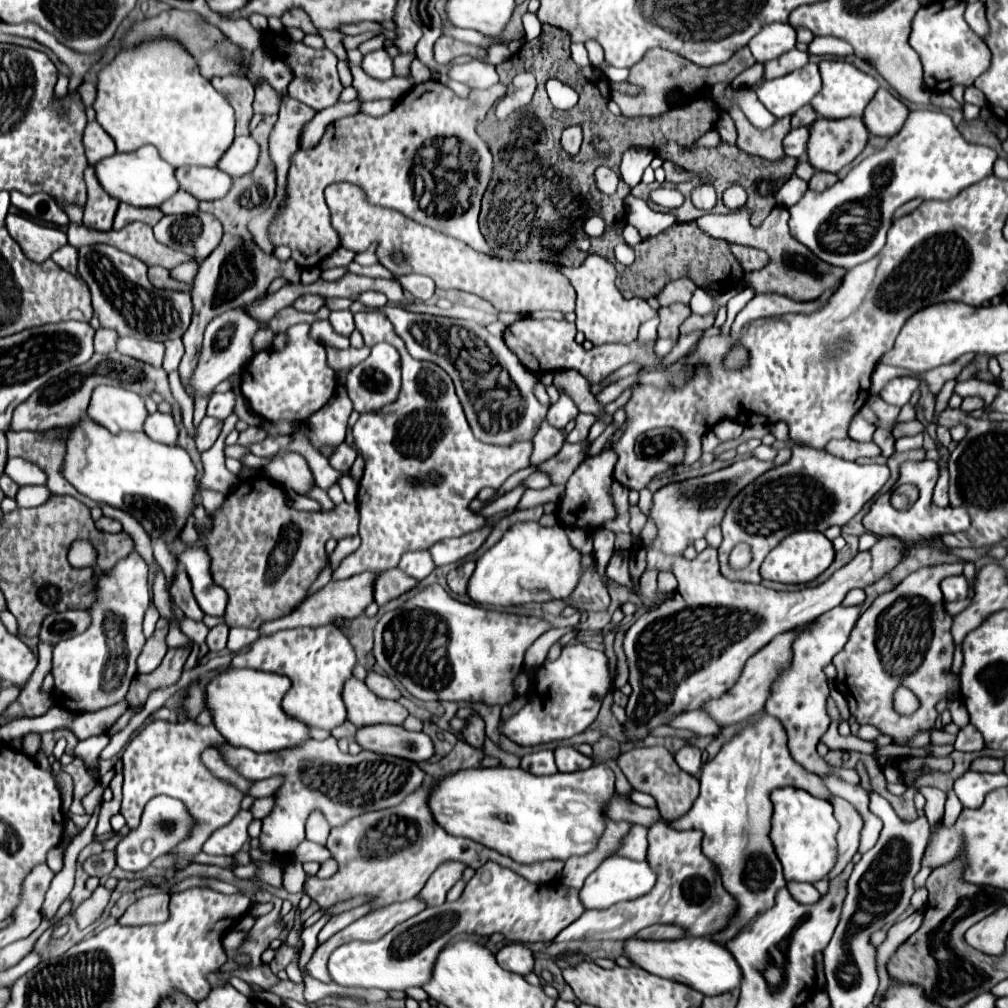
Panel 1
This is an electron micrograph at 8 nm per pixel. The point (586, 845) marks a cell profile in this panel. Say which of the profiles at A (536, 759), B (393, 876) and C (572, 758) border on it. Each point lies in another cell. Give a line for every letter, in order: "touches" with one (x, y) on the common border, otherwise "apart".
A: touches (536, 774)
B: touches (480, 842)
C: touches (576, 770)

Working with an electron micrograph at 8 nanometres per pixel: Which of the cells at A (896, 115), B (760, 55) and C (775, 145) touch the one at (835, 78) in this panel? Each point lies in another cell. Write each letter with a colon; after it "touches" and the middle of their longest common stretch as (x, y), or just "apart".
A: touches (870, 100)
B: apart
C: apart

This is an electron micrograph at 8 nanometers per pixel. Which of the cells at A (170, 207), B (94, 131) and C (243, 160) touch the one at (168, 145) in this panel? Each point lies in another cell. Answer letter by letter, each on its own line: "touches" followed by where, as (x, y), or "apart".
A: apart
B: touches (107, 134)
C: touches (225, 151)

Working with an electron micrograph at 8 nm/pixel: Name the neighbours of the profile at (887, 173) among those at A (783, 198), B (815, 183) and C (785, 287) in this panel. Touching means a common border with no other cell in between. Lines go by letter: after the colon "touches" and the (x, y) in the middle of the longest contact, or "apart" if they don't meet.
A: touches (798, 200)
B: touches (826, 188)
C: touches (807, 246)

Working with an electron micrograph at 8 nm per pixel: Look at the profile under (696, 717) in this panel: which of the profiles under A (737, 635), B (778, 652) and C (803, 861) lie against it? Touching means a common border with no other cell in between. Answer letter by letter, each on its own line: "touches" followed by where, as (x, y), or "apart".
A: touches (682, 712)
B: touches (710, 717)
C: apart

